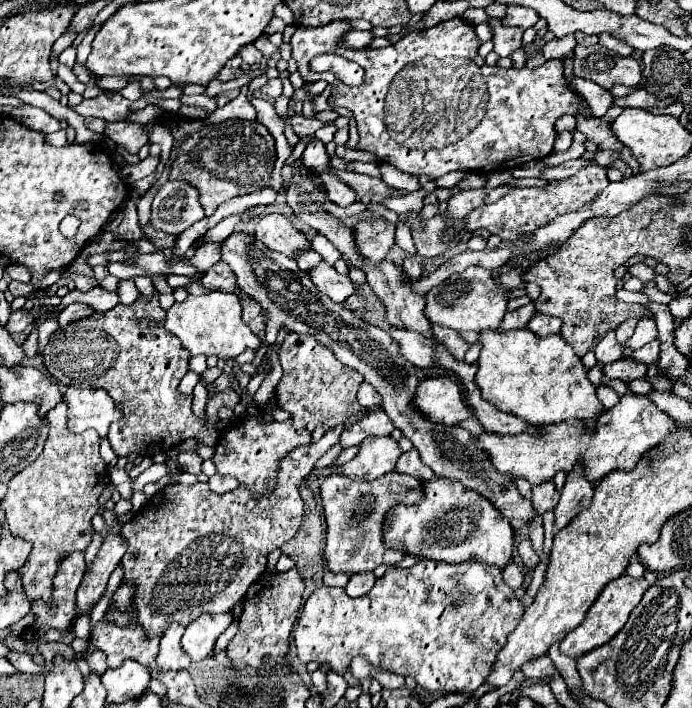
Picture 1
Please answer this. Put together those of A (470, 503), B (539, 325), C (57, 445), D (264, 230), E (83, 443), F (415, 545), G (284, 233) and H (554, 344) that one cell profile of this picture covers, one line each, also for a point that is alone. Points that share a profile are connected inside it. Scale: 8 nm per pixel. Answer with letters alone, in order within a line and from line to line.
A F
B
C E
D G
H

